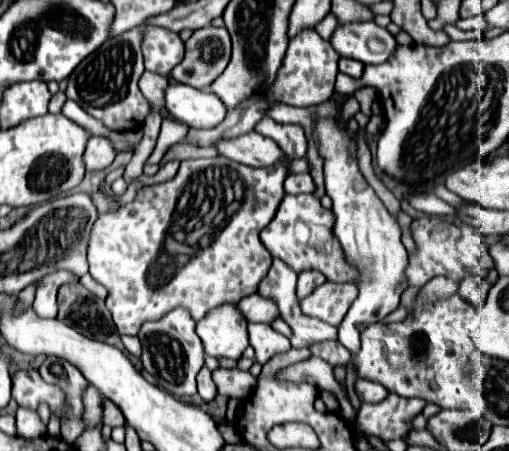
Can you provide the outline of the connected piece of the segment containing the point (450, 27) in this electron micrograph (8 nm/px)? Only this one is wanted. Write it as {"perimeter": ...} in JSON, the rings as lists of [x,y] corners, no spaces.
{"perimeter":[[[454,22],[446,24],[446,26],[444,26],[444,32],[446,32],[452,40],[472,40],[472,38],[476,38],[476,32],[464,32],[464,30],[460,30]]]}

